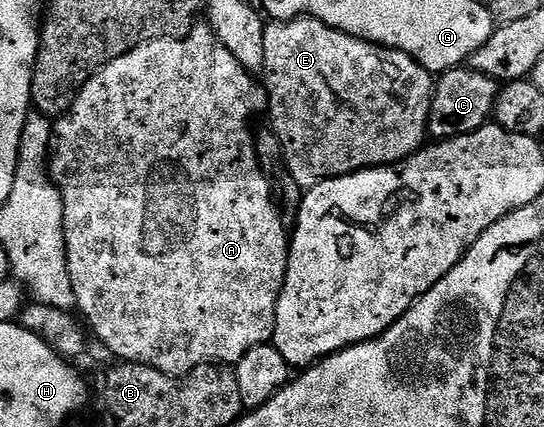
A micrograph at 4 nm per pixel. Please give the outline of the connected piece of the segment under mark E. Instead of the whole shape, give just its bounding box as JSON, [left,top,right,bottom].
[264,17,436,185]

